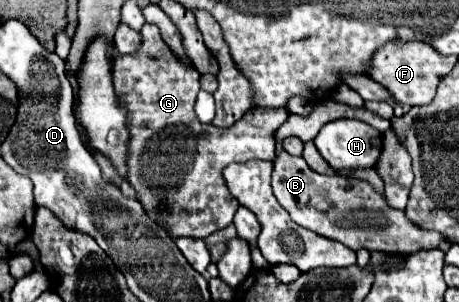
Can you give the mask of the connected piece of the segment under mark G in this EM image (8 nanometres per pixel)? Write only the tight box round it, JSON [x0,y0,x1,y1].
[113,23,289,239]

